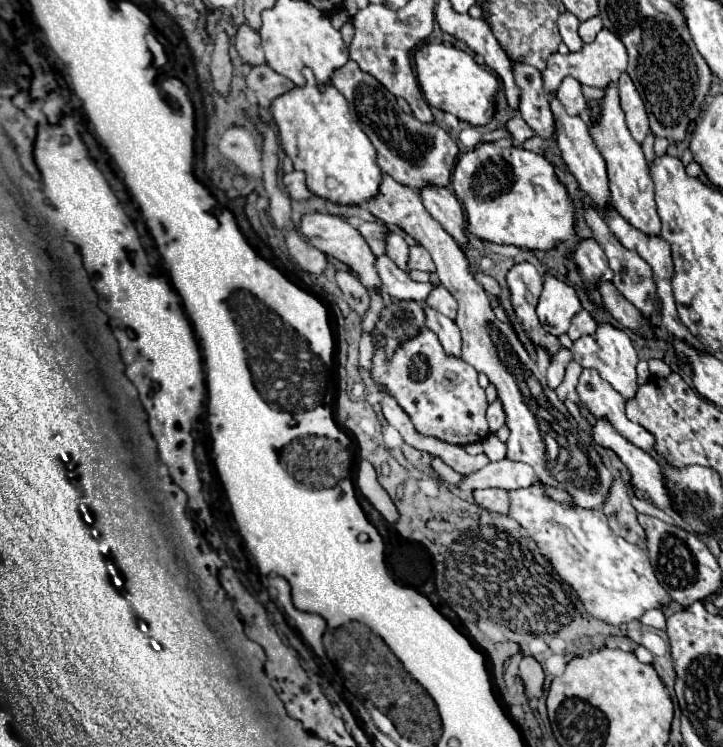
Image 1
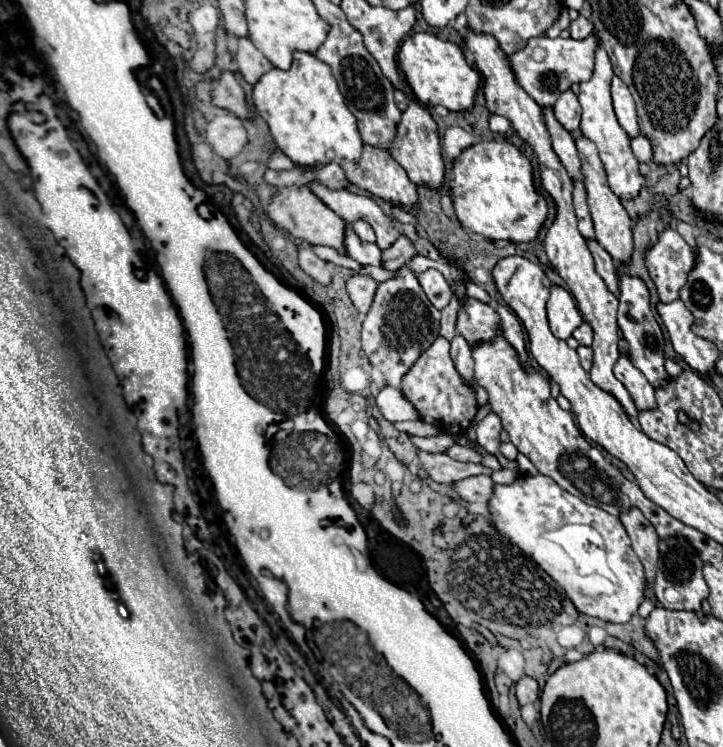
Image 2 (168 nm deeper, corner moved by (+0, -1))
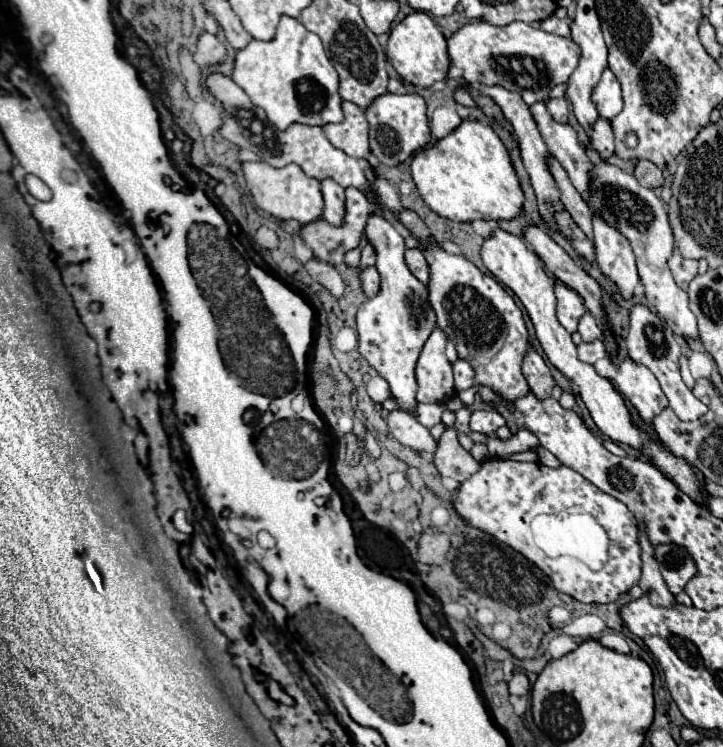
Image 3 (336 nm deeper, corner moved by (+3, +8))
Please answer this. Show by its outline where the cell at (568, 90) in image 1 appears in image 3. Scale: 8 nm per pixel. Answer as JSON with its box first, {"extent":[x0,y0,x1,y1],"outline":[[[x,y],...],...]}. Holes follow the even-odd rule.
{"extent":[548,97,568,123],"outline":[[[564,97],[560,99],[550,99],[548,101],[548,113],[552,115],[552,119],[556,119],[558,123],[566,123],[568,121],[568,101]]]}

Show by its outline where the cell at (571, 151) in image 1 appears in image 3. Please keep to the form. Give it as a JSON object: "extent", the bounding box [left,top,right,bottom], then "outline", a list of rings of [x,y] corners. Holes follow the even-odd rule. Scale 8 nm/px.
{"extent":[592,217,640,299],"outline":[[[592,217],[594,225],[594,243],[596,243],[596,261],[606,279],[610,279],[622,293],[624,299],[632,299],[636,285],[640,283],[636,261],[628,239],[604,223],[600,217]]]}

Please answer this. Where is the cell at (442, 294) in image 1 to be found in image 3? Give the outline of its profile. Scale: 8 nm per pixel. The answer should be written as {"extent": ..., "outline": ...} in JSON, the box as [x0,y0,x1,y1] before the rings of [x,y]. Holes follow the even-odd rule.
{"extent":[404,249,430,283],"outline":[[[406,249],[404,259],[406,259],[406,265],[408,265],[408,269],[412,271],[412,275],[414,275],[416,279],[420,279],[422,283],[428,283],[430,273],[428,273],[428,263],[426,263],[422,251],[420,251],[420,249]]]}

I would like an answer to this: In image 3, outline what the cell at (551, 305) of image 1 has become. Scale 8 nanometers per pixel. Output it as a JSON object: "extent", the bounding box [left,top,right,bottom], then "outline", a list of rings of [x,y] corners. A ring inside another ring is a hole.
{"extent":[554,285,586,333],"outline":[[[556,285],[554,291],[556,291],[556,299],[558,299],[558,319],[568,333],[574,333],[580,317],[586,313],[584,301],[574,289],[570,289],[566,285]]]}

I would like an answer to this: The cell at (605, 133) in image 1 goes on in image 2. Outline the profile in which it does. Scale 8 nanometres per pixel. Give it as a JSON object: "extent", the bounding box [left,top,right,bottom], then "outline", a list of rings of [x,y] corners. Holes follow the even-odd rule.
{"extent":[579,46,645,200],"outline":[[[599,46],[597,56],[595,56],[593,78],[589,82],[583,82],[581,92],[579,92],[579,102],[583,108],[581,132],[597,146],[611,190],[621,200],[633,200],[645,190],[645,176],[639,172],[639,160],[635,158],[635,154],[631,150],[631,136],[627,136],[627,132],[623,132],[623,128],[615,120],[615,110],[611,108],[611,78],[613,78],[611,62],[609,62],[603,46]]]}

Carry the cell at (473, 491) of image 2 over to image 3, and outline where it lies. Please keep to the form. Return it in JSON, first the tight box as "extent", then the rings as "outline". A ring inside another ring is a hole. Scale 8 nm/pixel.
{"extent":[434,427,480,483],"outline":[[[446,427],[438,441],[438,449],[434,451],[434,465],[438,467],[440,475],[452,477],[458,483],[466,481],[480,469],[480,463],[460,445],[458,431],[454,427]]]}

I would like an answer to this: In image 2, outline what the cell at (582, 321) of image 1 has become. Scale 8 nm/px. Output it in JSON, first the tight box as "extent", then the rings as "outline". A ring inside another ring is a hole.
{"extent":[573,322,593,346],"outline":[[[583,322],[581,326],[577,326],[577,328],[573,330],[573,338],[575,338],[579,344],[583,344],[583,346],[591,346],[591,342],[593,342],[593,330],[591,330],[591,326],[589,326],[587,322]]]}

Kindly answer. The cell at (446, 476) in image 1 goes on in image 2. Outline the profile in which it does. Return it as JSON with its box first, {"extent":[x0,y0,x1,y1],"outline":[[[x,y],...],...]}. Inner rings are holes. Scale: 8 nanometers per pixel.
{"extent":[411,434,455,454],"outline":[[[439,434],[435,438],[411,438],[411,440],[419,450],[429,454],[445,454],[455,444],[449,434]]]}

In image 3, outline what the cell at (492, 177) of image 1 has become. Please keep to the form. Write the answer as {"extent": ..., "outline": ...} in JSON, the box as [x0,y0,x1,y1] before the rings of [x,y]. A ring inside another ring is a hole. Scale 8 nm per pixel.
{"extent":[410,121,524,223],"outline":[[[462,121],[432,147],[420,149],[410,171],[426,205],[446,219],[468,223],[474,219],[512,219],[522,211],[524,195],[508,151],[492,127],[478,121]]]}

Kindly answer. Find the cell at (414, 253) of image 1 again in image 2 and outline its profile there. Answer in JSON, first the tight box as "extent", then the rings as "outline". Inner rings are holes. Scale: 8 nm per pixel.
{"extent":[383,236,419,270],"outline":[[[399,236],[397,242],[391,248],[383,250],[383,268],[387,268],[387,270],[399,270],[399,268],[403,268],[403,264],[409,266],[409,262],[417,254],[419,252],[417,252],[415,244],[407,236]]]}

